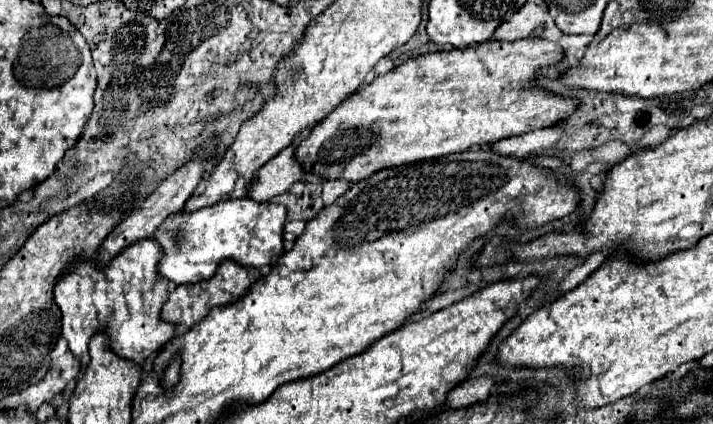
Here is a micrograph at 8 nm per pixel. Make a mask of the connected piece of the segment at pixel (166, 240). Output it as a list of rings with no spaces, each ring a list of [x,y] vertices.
[[[251,198],[221,200],[197,212],[179,212],[169,216],[153,234],[163,248],[159,272],[175,284],[193,284],[209,280],[223,260],[233,260],[241,266],[263,268],[271,266],[283,252],[283,226],[287,208],[275,202],[255,202]]]

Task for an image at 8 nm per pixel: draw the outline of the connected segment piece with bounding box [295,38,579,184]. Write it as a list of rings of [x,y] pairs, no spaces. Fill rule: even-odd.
[[[527,38],[515,42],[487,40],[485,44],[473,44],[473,48],[409,58],[397,68],[379,74],[371,84],[345,98],[295,148],[295,160],[311,176],[357,184],[381,168],[395,168],[401,164],[413,164],[417,160],[465,152],[469,148],[481,148],[503,138],[549,128],[557,124],[557,120],[569,116],[579,102],[543,92],[533,84],[533,76],[537,70],[557,64],[563,56],[565,54],[557,42]]]

